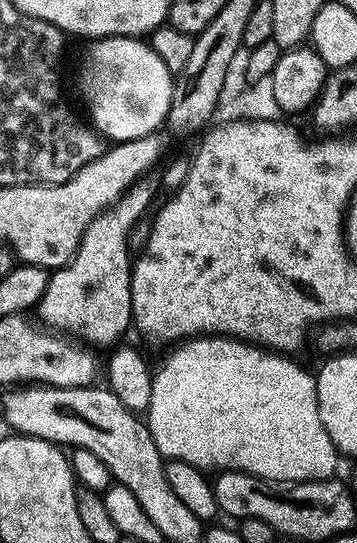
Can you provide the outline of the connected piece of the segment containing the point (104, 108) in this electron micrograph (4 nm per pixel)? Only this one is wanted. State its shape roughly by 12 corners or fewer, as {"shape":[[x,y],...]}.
{"shape":[[146,40],[88,45],[79,85],[95,132],[140,141],[177,84]]}

